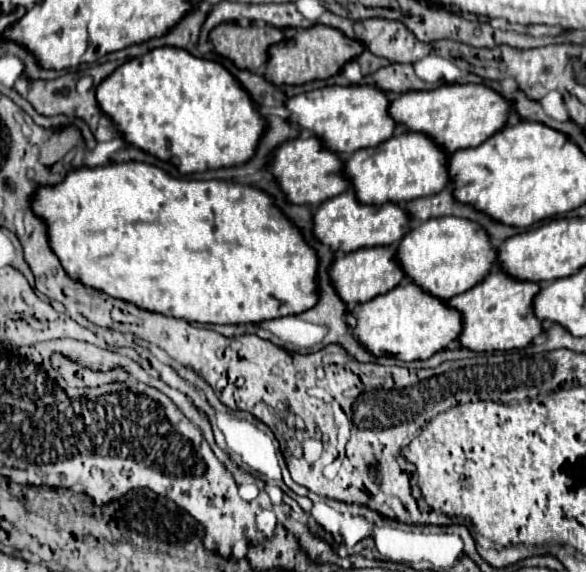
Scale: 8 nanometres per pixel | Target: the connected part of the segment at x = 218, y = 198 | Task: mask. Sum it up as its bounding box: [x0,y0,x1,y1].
[30,162,318,324]

